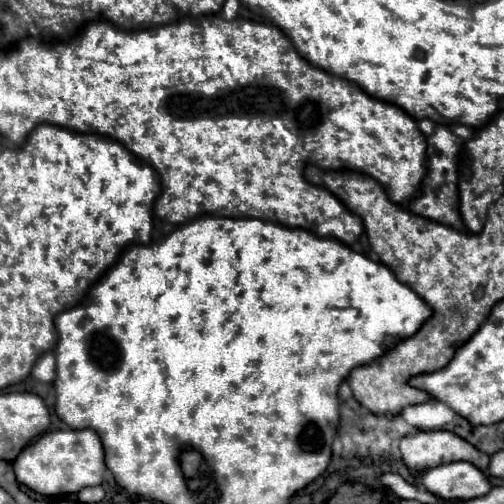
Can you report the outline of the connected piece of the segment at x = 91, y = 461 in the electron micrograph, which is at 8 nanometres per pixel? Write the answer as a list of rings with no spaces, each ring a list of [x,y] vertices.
[[[56,430],[44,432],[38,440],[28,444],[14,460],[16,480],[42,496],[76,494],[86,486],[98,486],[102,482],[104,448],[100,438],[92,430]]]

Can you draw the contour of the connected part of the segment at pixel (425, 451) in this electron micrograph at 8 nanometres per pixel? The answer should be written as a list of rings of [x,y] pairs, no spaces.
[[[446,430],[416,432],[402,438],[400,454],[402,454],[402,462],[408,466],[412,474],[420,474],[428,468],[462,462],[462,460],[470,464],[480,464],[482,472],[486,472],[490,464],[488,454],[476,450],[460,436]]]

